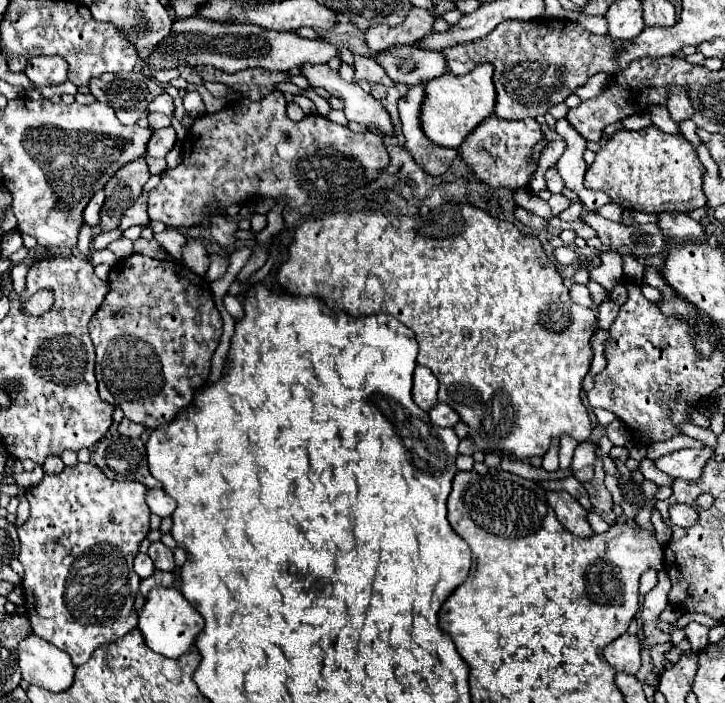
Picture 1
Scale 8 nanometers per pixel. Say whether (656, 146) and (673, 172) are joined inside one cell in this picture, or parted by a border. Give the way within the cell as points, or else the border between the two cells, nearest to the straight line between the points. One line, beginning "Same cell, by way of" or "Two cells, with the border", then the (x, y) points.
Same cell, by way of (666, 159)

